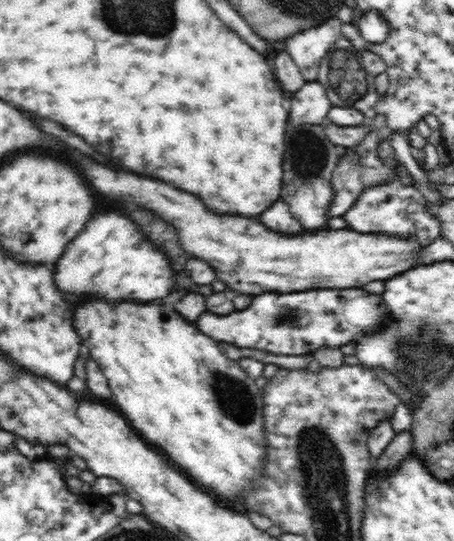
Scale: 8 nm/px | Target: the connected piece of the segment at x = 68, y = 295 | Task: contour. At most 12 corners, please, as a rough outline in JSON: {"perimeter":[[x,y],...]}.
{"perimeter":[[92,217],[56,263],[71,307],[172,296],[174,273],[134,220]]}

